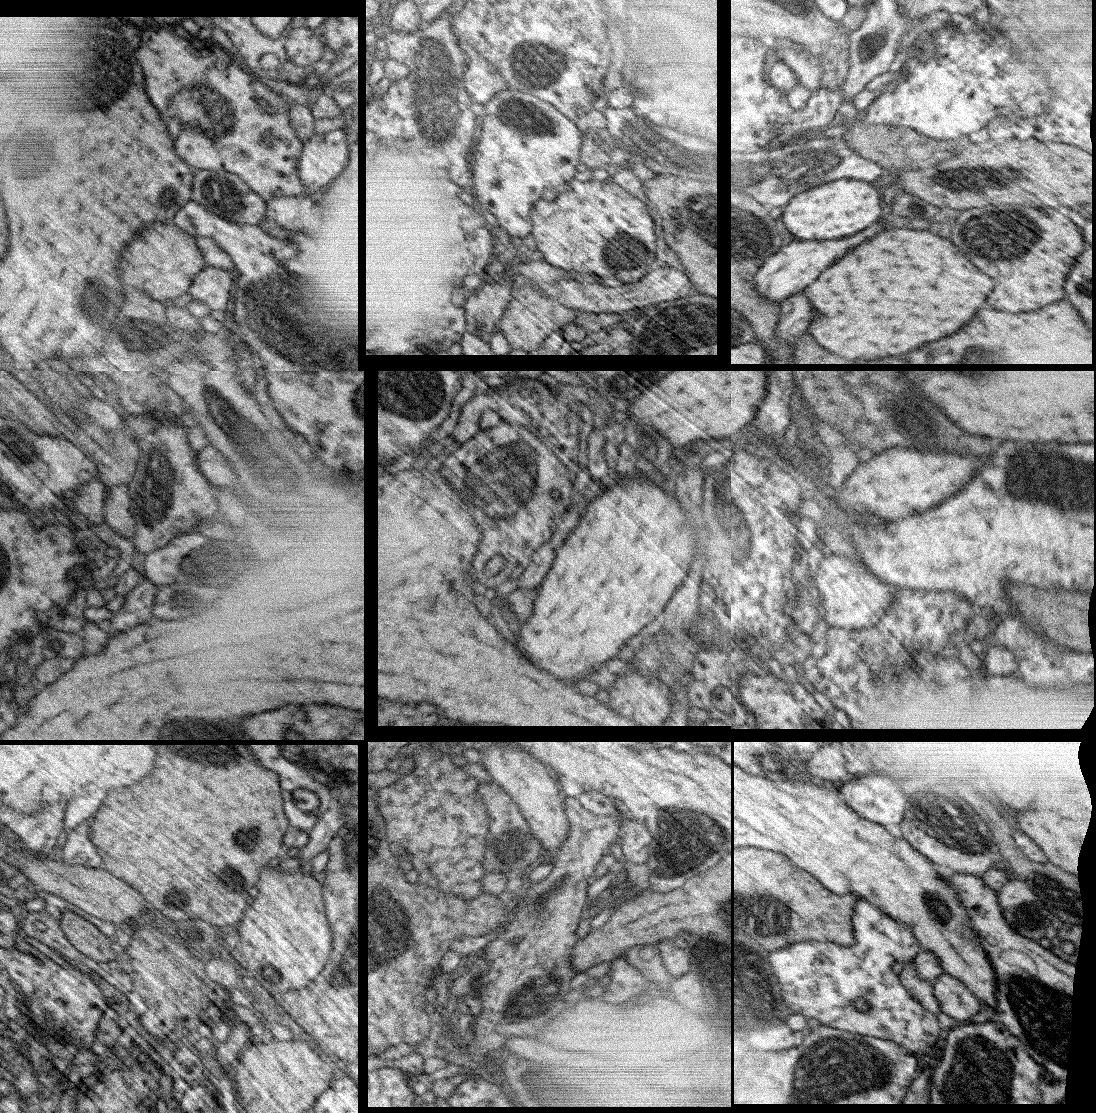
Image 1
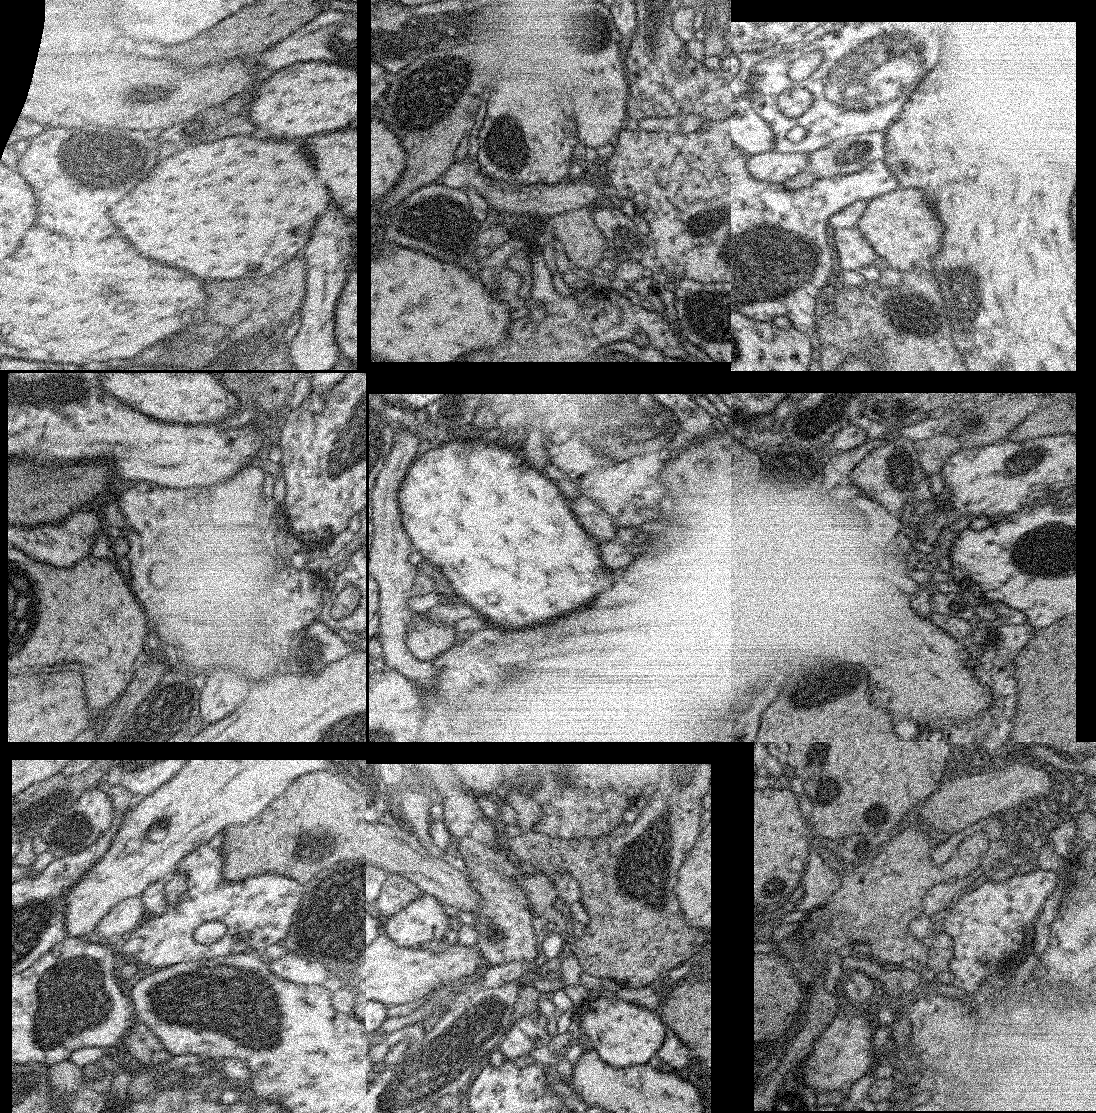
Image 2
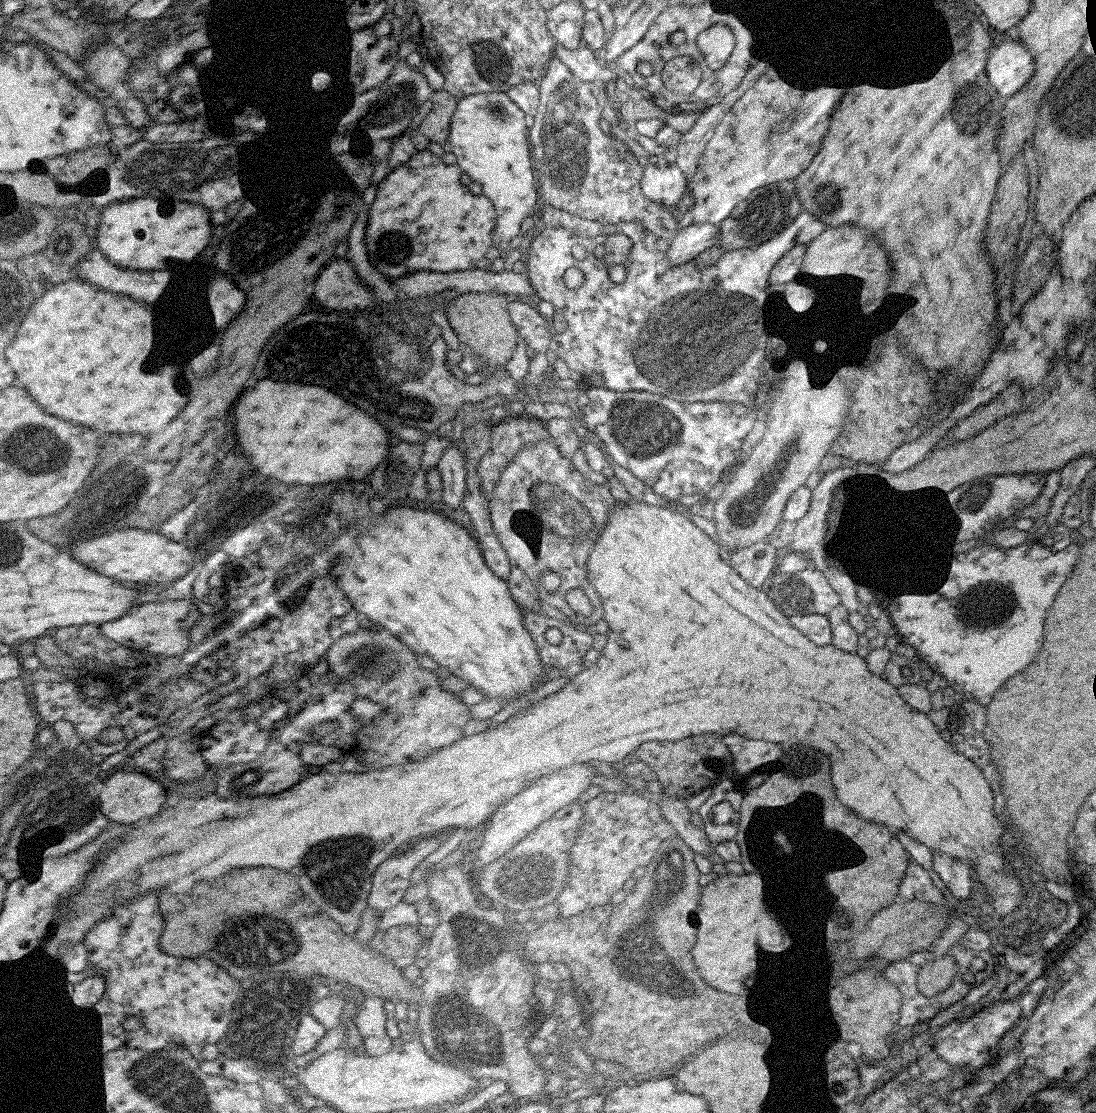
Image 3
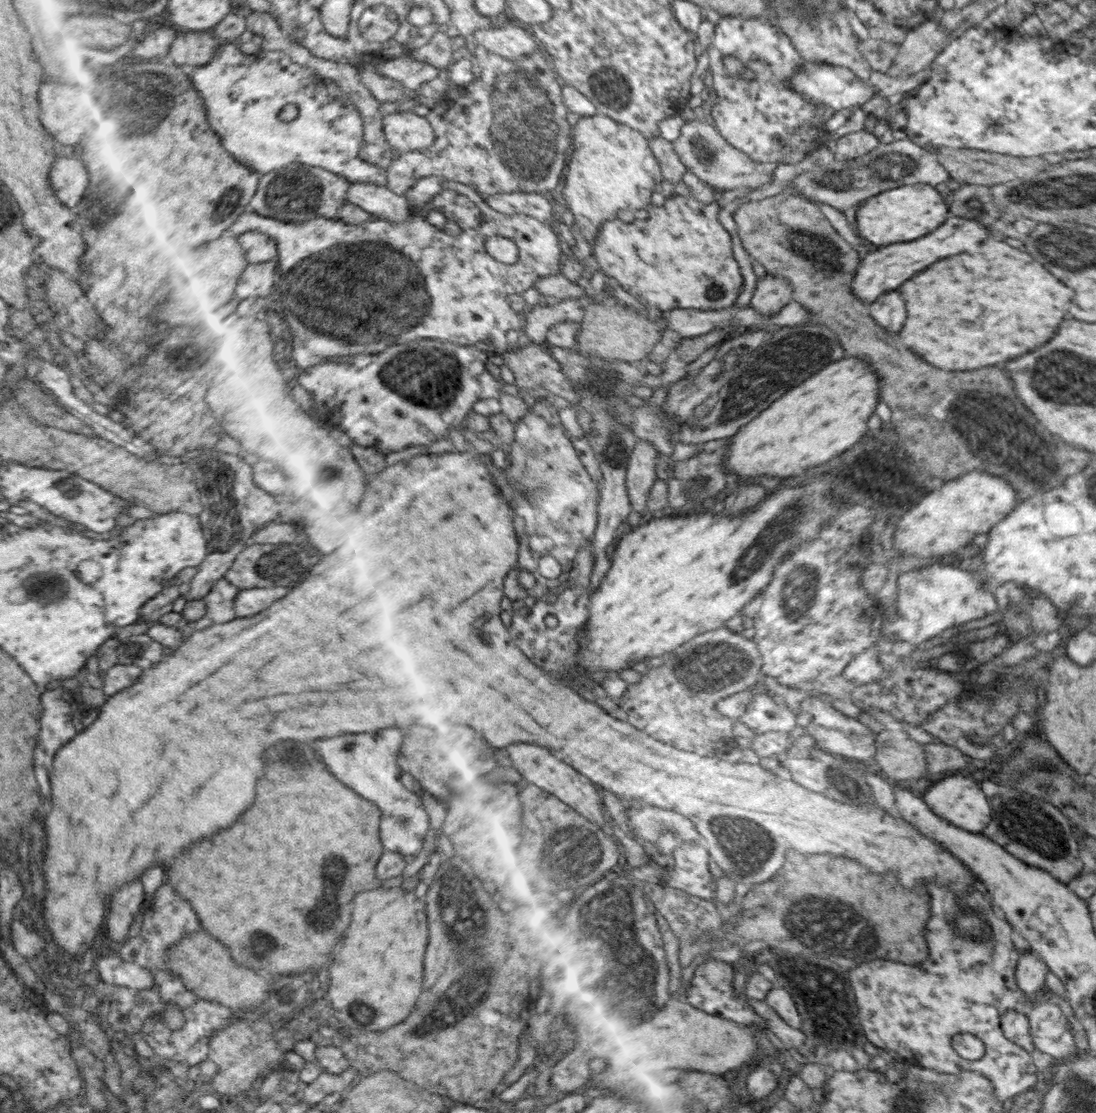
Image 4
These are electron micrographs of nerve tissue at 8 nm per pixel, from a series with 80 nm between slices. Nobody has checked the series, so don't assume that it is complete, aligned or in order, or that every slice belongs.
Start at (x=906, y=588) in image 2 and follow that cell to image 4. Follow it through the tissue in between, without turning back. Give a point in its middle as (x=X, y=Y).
(x=219, y=611)

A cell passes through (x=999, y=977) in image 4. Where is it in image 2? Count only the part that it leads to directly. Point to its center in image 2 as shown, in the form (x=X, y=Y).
(x=264, y=904)

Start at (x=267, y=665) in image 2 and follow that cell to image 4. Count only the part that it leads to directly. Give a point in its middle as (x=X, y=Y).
(x=903, y=760)

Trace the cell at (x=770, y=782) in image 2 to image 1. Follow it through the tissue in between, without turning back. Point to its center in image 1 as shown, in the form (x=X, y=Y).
(x=329, y=823)

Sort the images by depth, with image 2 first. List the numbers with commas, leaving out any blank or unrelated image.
2, 1, 3, 4

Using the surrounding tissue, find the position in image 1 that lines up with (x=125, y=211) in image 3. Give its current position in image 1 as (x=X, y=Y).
(x=855, y=185)

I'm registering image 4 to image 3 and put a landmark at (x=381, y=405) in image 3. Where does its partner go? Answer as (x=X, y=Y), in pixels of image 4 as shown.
(x=718, y=426)

